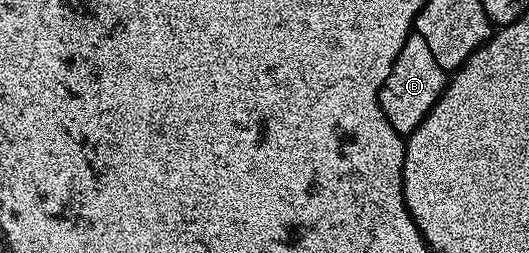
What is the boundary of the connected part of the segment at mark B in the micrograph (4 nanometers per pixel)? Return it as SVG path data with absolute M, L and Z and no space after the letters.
M412 32L407 35L385 84L379 90L381 112L385 112L389 124L397 133L404 136L411 134L437 104L448 81L448 71L441 64L437 64L435 46L429 41L428 35Z

